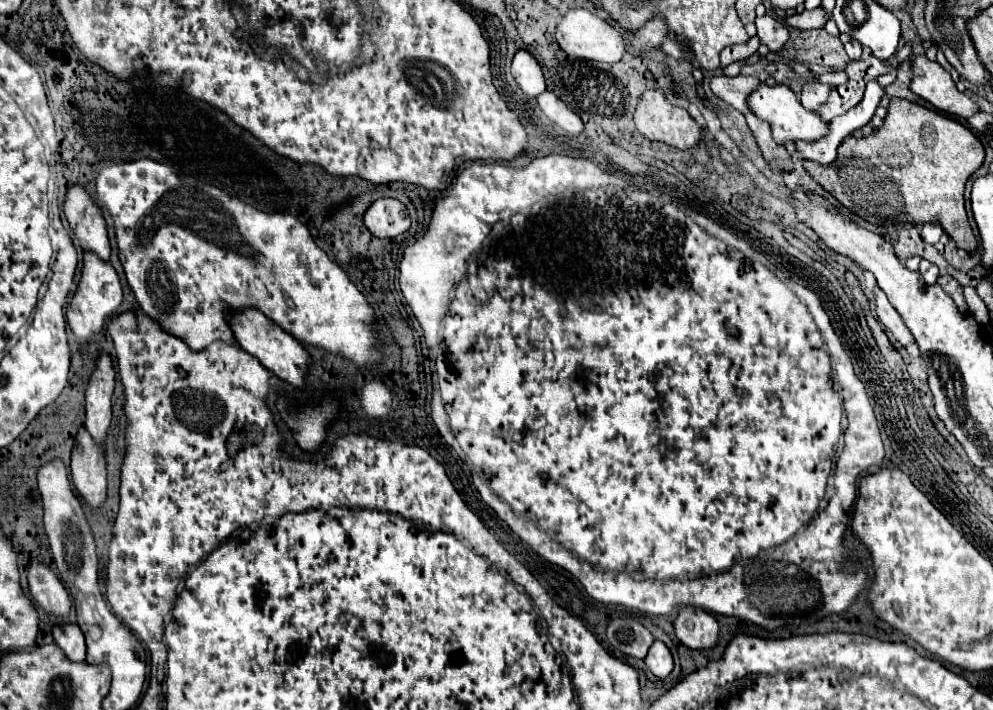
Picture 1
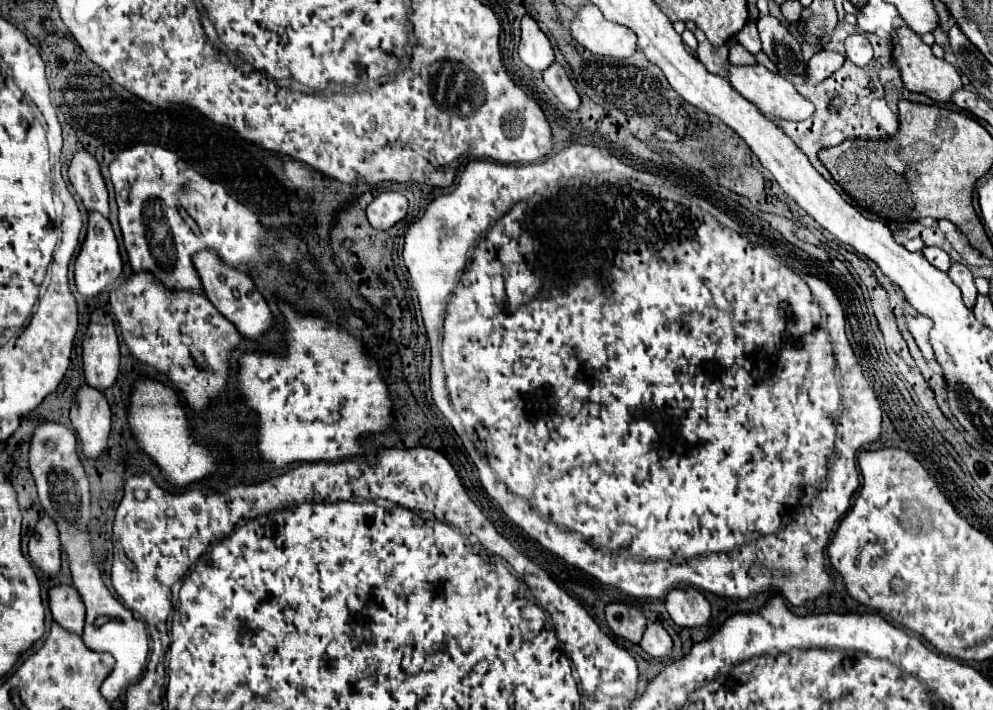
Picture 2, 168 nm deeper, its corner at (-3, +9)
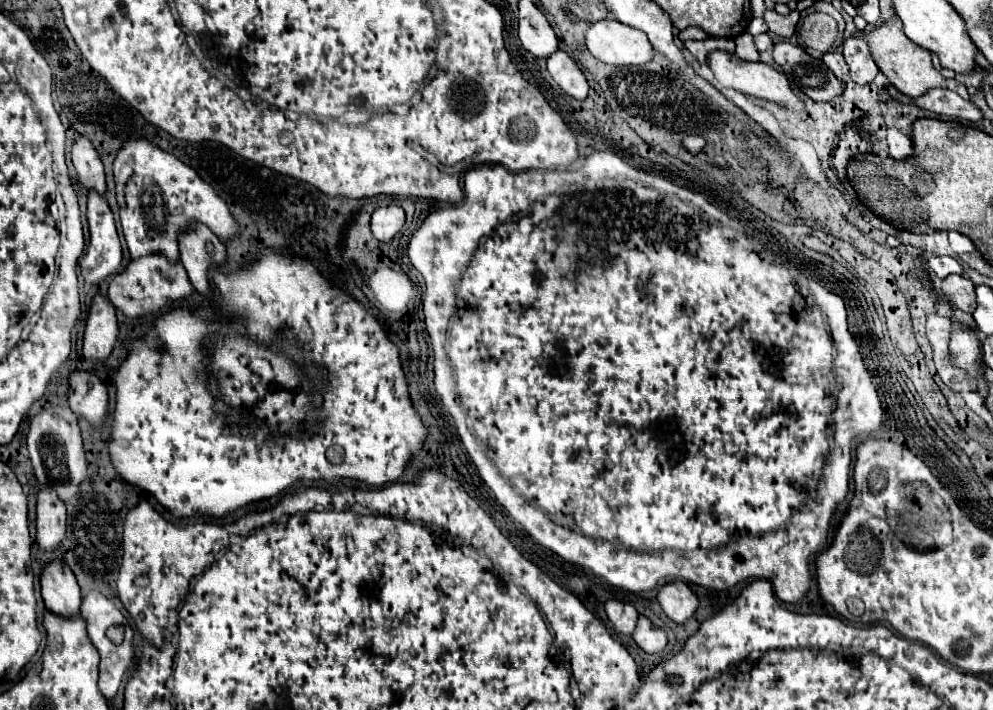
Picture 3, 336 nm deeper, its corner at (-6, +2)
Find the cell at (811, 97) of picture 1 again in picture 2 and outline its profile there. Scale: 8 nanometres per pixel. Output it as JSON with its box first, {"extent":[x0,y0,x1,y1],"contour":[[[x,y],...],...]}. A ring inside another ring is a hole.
{"extent":[809,50,845,84],"contour":[[[819,50],[813,54],[809,60],[809,84],[819,84],[825,78],[829,78],[833,72],[837,72],[845,62],[845,56],[839,52],[829,52],[829,50]]]}

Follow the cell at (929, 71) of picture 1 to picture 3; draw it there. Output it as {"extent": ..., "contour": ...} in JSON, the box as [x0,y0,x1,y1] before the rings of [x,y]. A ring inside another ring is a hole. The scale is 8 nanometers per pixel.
{"extent":[858,15,968,99],"contour":[[[894,15],[890,21],[882,23],[878,29],[874,29],[872,33],[858,33],[858,37],[866,39],[870,49],[872,49],[872,55],[874,55],[874,61],[876,65],[880,67],[880,71],[890,79],[890,83],[906,97],[910,99],[918,99],[922,97],[928,89],[934,89],[934,87],[942,87],[942,89],[950,89],[954,93],[958,93],[960,97],[968,99],[968,91],[962,83],[958,83],[956,79],[946,79],[942,77],[942,73],[938,69],[934,69],[932,65],[932,59],[930,59],[930,51],[926,51],[924,47],[912,43],[904,31],[902,31],[902,23],[898,21],[898,17]]]}

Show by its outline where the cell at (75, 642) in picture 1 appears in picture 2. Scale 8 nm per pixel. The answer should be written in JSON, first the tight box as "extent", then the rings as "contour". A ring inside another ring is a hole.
{"extent":[49,584,85,634],"contour":[[[69,584],[53,586],[49,590],[49,608],[51,608],[55,622],[59,622],[65,630],[83,634],[85,606],[75,586],[69,586]]]}

